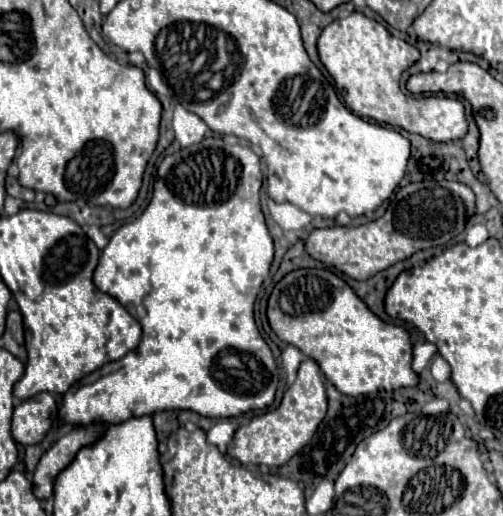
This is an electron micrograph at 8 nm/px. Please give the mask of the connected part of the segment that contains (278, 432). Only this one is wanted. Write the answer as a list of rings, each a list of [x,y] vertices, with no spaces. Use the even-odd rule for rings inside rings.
[[[304,360],[294,384],[286,390],[280,406],[276,410],[268,410],[252,418],[250,424],[240,426],[236,430],[234,440],[230,442],[228,454],[238,458],[242,464],[282,466],[312,440],[318,424],[326,416],[326,410],[328,410],[328,396],[320,366],[316,360]]]

